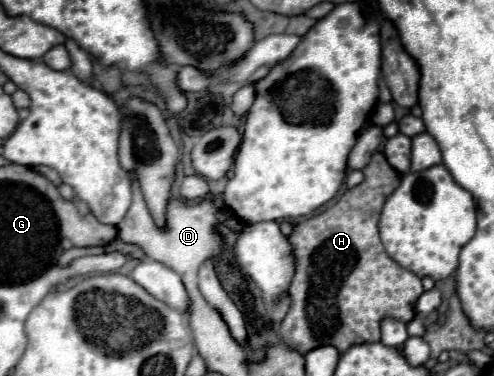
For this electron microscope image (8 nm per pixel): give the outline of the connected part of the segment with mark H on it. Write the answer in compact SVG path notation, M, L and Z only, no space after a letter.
M376 153L364 169L364 177L366 179L358 187L344 193L332 207L318 213L316 217L306 219L304 223L298 223L296 231L290 235L290 243L294 243L294 253L298 259L298 269L290 287L292 303L282 321L280 337L288 349L294 349L302 355L322 345L332 345L342 355L352 345L378 343L380 321L386 317L398 319L402 323L412 321L414 303L424 293L420 277L402 269L394 259L390 259L378 235L378 217L386 195L390 195L400 185L398 171L390 167L384 153Z

